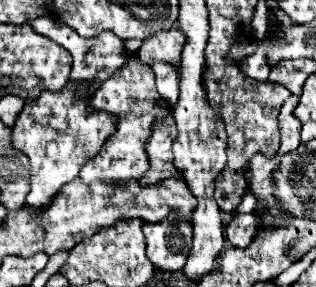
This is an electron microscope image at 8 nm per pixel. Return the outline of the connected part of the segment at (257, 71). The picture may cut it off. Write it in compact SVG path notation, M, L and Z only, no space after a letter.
M266 40L260 42L260 48L256 54L240 62L240 72L244 72L248 78L258 82L266 82L266 76L270 72L270 68L266 68L266 58L262 56L262 48L266 48Z

